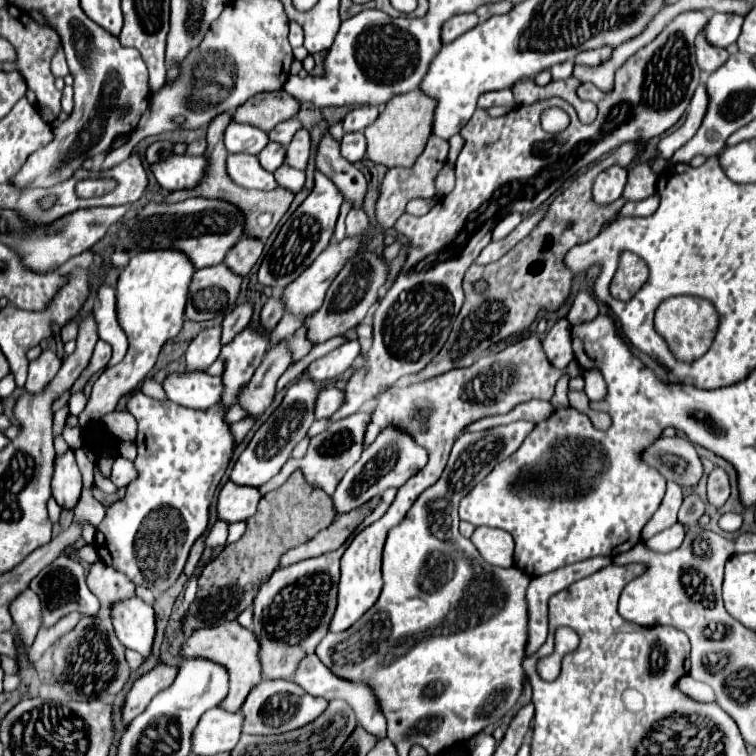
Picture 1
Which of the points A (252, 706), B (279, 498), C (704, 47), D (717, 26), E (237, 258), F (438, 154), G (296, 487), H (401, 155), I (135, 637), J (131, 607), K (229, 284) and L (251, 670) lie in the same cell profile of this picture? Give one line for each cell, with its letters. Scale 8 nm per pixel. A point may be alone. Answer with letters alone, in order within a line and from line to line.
A
B G
C
D
E
F
H
I J
K
L

